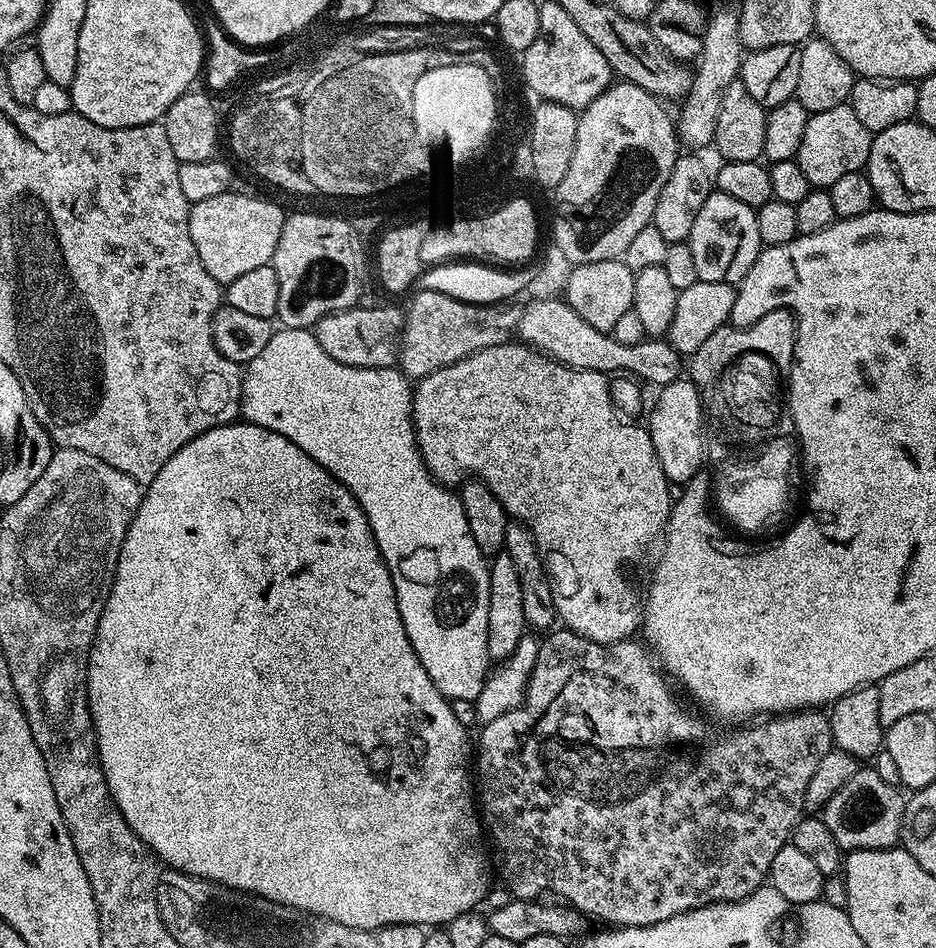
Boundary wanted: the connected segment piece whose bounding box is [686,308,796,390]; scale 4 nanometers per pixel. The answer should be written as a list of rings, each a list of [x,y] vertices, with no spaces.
[[[776,308],[764,316],[762,323],[754,324],[750,328],[725,326],[714,330],[714,334],[710,334],[710,338],[706,338],[706,342],[702,342],[702,346],[698,346],[698,350],[690,354],[686,364],[687,379],[701,390],[707,389],[707,384],[715,385],[716,372],[720,372],[720,368],[733,367],[732,356],[736,356],[736,352],[744,355],[744,348],[750,349],[753,354],[766,350],[770,356],[776,356],[776,364],[780,364],[780,368],[791,372],[792,355],[796,349],[796,317],[789,309]]]

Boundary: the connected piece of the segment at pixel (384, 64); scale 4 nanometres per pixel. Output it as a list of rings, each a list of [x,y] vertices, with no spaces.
[[[449,47],[423,48],[396,52],[388,58],[364,60],[314,91],[304,114],[304,164],[320,188],[342,194],[363,194],[395,184],[428,168],[430,151],[415,137],[417,128],[414,126],[413,108],[402,106],[406,106],[410,88],[414,88],[418,78],[430,67],[440,66],[440,58],[448,58],[449,50]]]

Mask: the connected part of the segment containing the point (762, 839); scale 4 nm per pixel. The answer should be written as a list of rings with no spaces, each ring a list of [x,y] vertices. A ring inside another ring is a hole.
[[[567,630],[556,631],[549,631],[545,635],[549,636],[539,641],[538,658],[532,667],[532,676],[528,679],[528,694],[524,697],[526,714],[522,714],[520,708],[515,708],[502,714],[502,718],[494,718],[494,722],[485,724],[479,729],[480,752],[478,748],[478,755],[474,760],[474,772],[478,777],[478,804],[482,809],[487,831],[490,833],[491,843],[493,845],[496,843],[500,847],[500,860],[504,863],[504,880],[512,891],[511,895],[518,900],[534,900],[543,897],[543,892],[553,892],[556,896],[565,896],[568,899],[565,901],[585,917],[597,916],[598,919],[608,923],[605,925],[625,928],[646,928],[666,918],[674,918],[679,912],[702,908],[705,904],[735,902],[747,898],[758,886],[765,883],[770,862],[774,862],[778,850],[782,850],[782,846],[789,843],[794,826],[802,819],[802,811],[805,809],[806,786],[810,784],[810,778],[814,778],[825,754],[833,751],[829,717],[820,710],[805,710],[791,715],[781,714],[763,722],[753,723],[751,726],[741,727],[739,730],[732,730],[729,736],[715,736],[702,721],[695,720],[672,697],[672,692],[668,689],[669,681],[654,663],[649,649],[639,639],[629,638],[613,644],[599,644]],[[582,668],[586,670],[596,668],[596,704],[586,704],[582,720],[562,720],[560,726],[562,732],[556,736],[554,746],[550,750],[542,750],[542,762],[536,762],[536,758],[516,758],[518,740],[530,728],[534,720],[532,716],[536,716],[542,708],[550,704],[550,700],[570,680],[572,672],[576,670],[582,672]]]

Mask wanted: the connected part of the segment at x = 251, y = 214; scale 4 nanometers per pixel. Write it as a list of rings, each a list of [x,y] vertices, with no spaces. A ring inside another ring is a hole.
[[[237,190],[218,194],[218,198],[206,198],[188,209],[190,238],[194,238],[194,250],[206,266],[206,274],[221,286],[234,282],[234,278],[254,270],[257,266],[272,263],[272,255],[278,246],[282,226],[286,219],[283,212],[272,200],[259,200],[256,196],[243,196]]]

